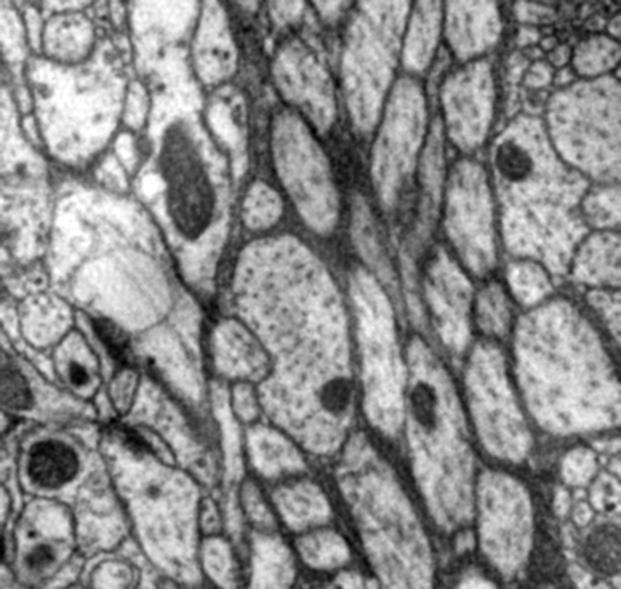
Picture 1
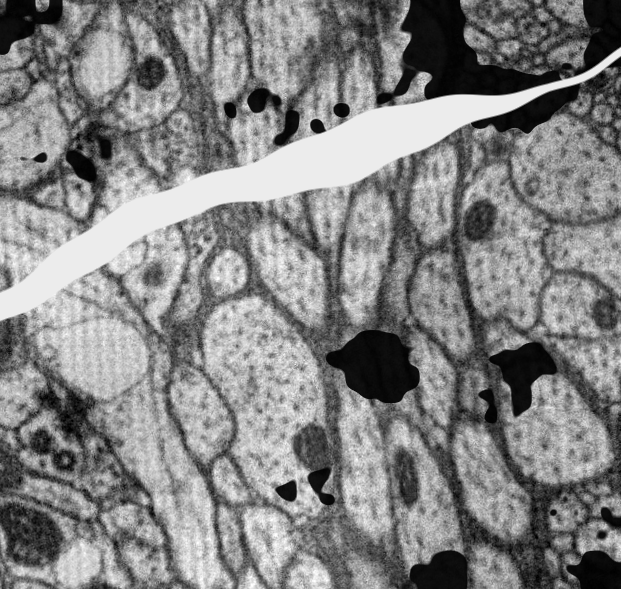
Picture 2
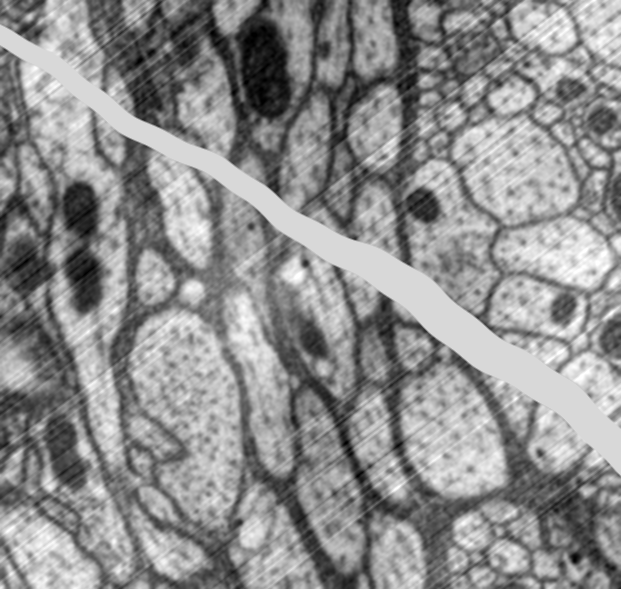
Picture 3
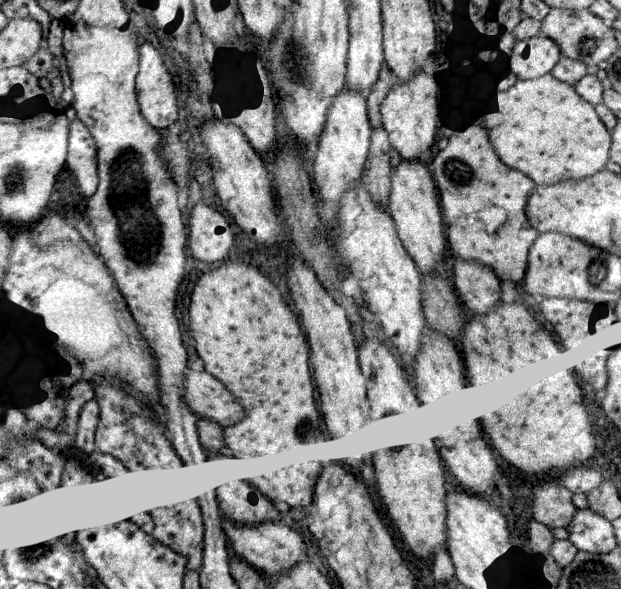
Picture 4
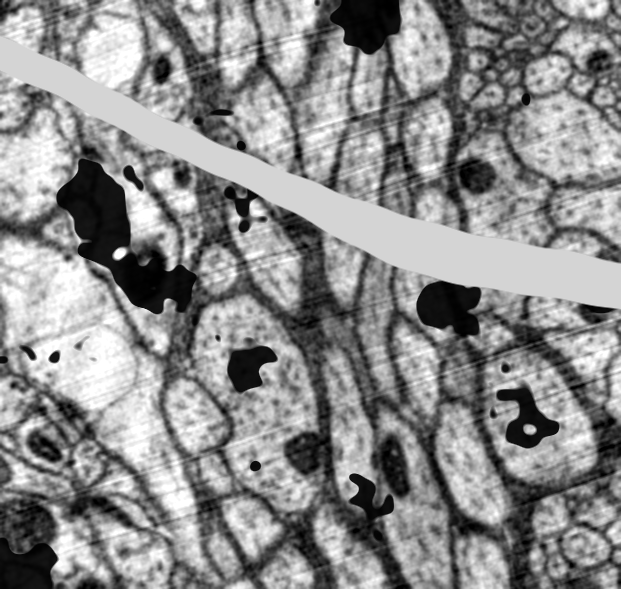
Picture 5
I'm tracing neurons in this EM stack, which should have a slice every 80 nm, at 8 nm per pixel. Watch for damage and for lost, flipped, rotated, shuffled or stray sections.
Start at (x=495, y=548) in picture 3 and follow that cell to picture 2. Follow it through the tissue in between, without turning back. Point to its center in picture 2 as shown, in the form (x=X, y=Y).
(x=604, y=546)

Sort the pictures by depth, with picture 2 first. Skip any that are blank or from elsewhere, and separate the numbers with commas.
2, 5, 1, 4, 3

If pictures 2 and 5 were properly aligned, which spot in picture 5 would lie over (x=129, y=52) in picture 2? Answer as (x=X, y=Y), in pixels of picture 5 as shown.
(x=139, y=43)

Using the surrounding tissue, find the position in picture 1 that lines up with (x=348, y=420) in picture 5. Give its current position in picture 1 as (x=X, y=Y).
(x=384, y=369)

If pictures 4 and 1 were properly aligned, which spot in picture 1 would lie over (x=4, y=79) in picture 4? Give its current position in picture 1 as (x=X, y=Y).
(x=62, y=22)

